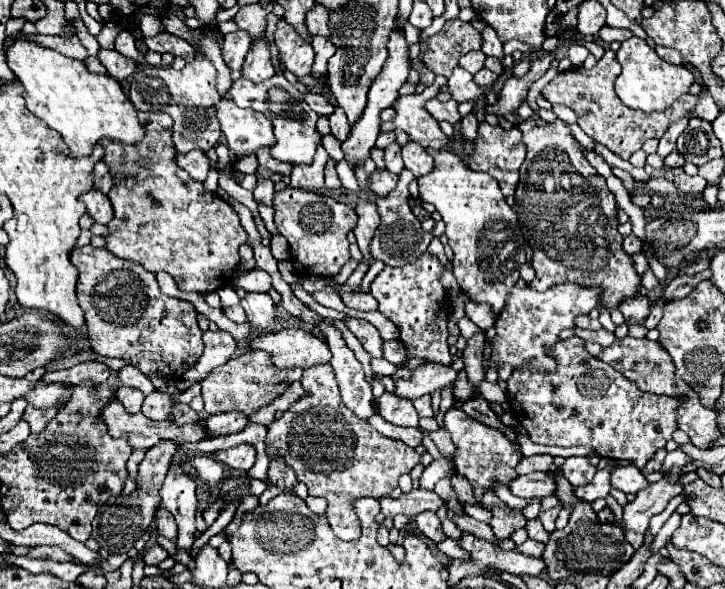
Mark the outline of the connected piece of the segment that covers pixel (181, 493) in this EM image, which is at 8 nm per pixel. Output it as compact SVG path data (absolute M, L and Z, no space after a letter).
M180 468L168 470L166 480L160 488L160 496L162 496L162 506L176 518L178 524L176 546L180 550L192 552L192 546L196 542L194 532L196 532L196 510L198 510L194 478Z

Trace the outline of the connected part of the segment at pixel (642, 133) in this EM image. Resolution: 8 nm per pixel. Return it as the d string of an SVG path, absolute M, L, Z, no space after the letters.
M606 48L606 54L602 60L598 60L598 64L592 70L586 68L572 68L566 72L556 74L556 78L544 86L542 94L548 102L556 104L566 104L570 106L576 114L578 114L578 126L596 142L604 144L608 150L612 150L614 154L622 156L624 160L628 160L636 150L642 148L642 144L648 138L662 138L662 134L670 128L672 122L676 122L678 118L686 118L692 114L694 106L698 104L698 96L694 94L684 94L682 98L678 98L668 110L664 112L640 112L640 110L632 110L626 108L620 98L614 92L614 80L620 74L620 64L616 60L616 52Z

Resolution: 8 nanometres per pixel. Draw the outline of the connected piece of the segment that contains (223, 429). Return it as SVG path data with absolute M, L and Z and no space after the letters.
M226 412L226 414L214 414L206 420L206 430L210 430L210 436L222 436L222 434L234 434L244 430L248 424L248 418L240 412Z

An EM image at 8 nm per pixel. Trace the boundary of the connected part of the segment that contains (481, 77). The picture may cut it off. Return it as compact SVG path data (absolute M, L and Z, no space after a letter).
M482 68L480 72L476 72L476 74L474 74L474 82L476 82L478 86L482 86L482 88L486 88L486 86L492 86L496 80L498 80L498 74L490 72L488 68Z

